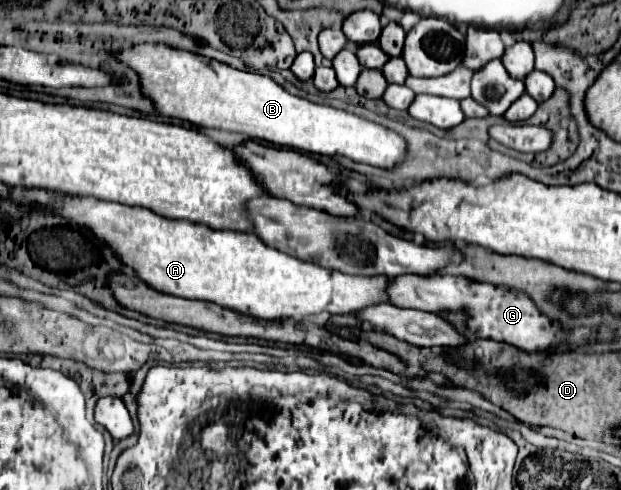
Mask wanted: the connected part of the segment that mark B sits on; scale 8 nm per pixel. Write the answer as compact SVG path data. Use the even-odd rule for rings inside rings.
M163 44L135 46L123 52L121 60L139 72L141 88L151 96L161 116L189 120L203 128L239 132L247 138L301 152L345 156L353 162L379 168L395 168L409 154L407 140L399 132L351 112L293 96L269 76L257 72L241 72L229 64Z

